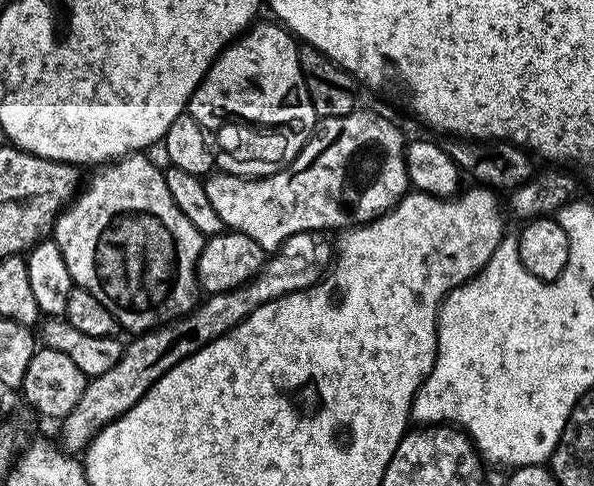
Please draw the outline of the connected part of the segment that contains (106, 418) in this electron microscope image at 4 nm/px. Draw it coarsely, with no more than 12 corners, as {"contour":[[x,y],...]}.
{"contour":[[321,232],[291,236],[250,282],[130,337],[60,419],[80,455],[175,364],[264,302],[320,282]]}

